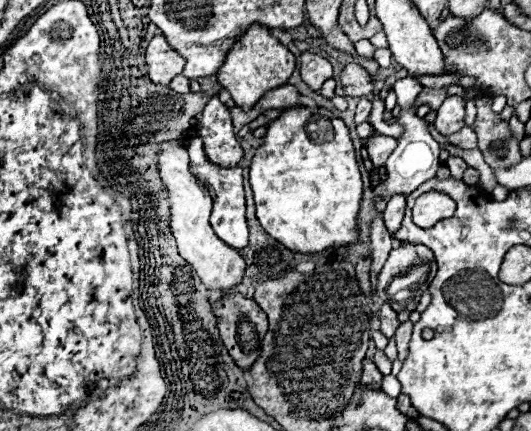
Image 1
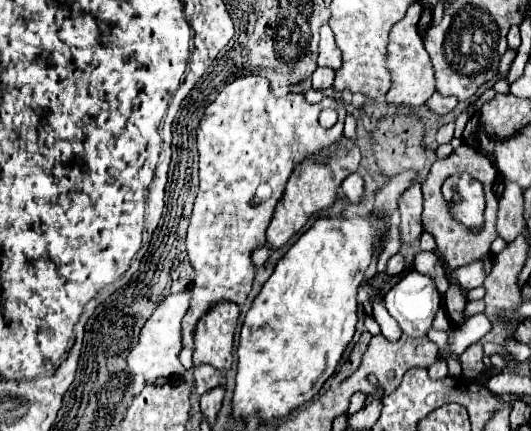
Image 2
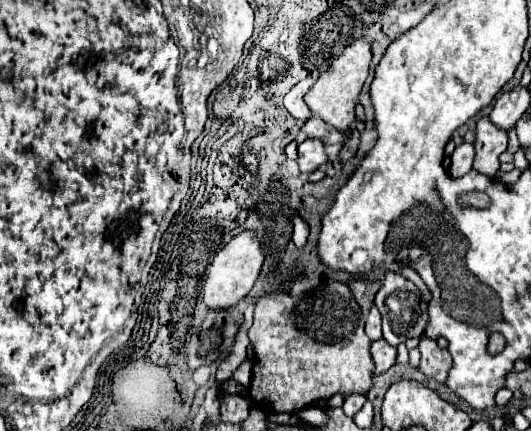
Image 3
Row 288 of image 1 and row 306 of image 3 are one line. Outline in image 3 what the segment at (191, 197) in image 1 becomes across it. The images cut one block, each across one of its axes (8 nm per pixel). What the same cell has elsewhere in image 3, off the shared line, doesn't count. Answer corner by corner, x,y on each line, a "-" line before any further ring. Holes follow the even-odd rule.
246,230
236,234
212,260
210,268
208,268
208,276
206,276
206,284
204,284
204,304
212,310
222,310
222,308
230,308
234,304
238,304
238,300
242,300
254,286
262,264
264,264
264,252
260,246
260,240
254,232

